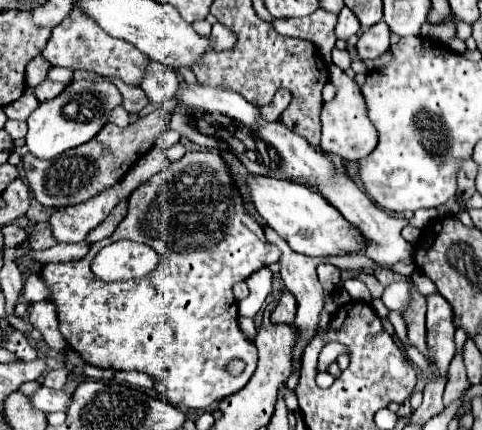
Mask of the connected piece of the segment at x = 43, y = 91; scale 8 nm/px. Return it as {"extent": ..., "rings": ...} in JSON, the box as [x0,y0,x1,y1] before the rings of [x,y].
{"extent":[34,80,66,102],"rings":[[[44,80],[42,84],[38,84],[38,86],[34,88],[34,92],[36,92],[36,98],[38,98],[40,102],[48,102],[48,100],[60,96],[60,94],[64,92],[64,88],[66,88],[66,84],[62,84],[62,82]]]}

